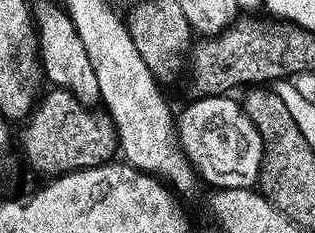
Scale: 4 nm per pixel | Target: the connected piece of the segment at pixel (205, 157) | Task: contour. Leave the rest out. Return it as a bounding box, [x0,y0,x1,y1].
[175,94,265,190]

